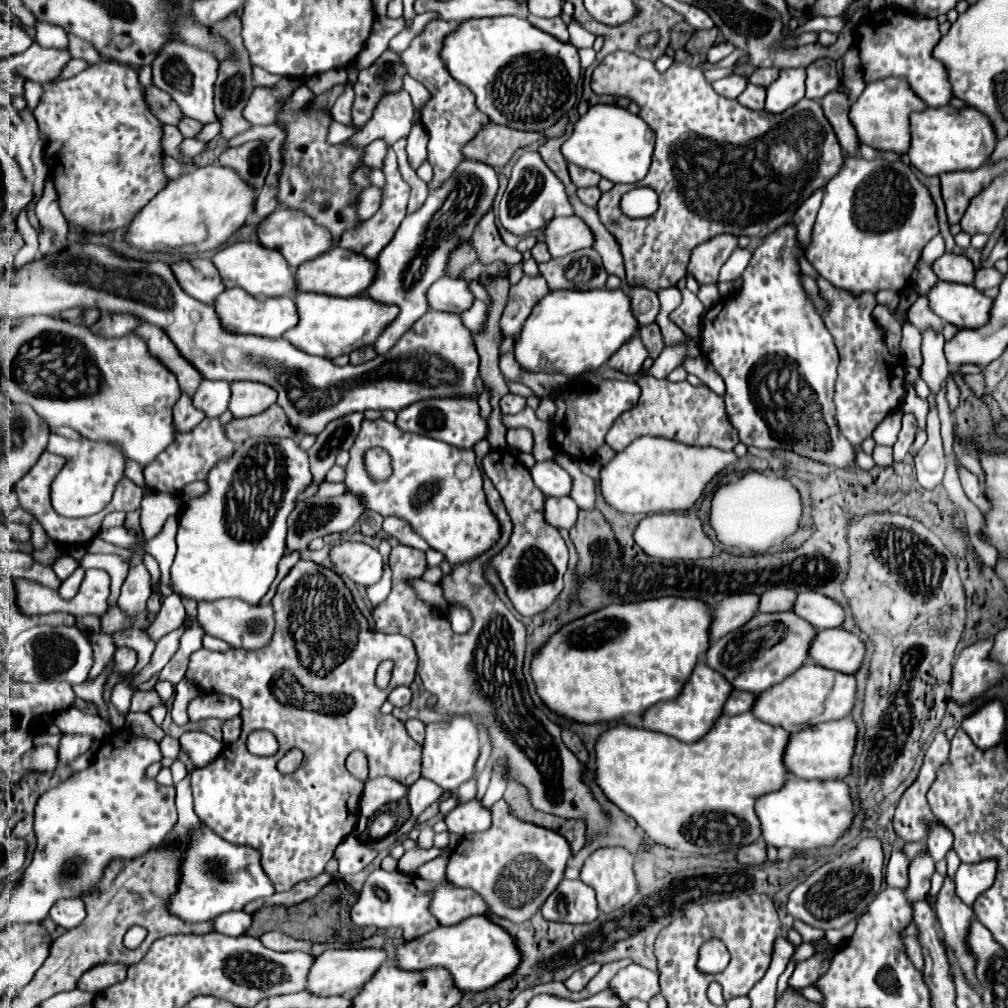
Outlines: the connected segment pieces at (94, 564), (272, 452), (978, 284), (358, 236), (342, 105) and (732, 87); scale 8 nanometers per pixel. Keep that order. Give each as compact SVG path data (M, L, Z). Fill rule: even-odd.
M85 554L79 562L80 566L85 570L90 568L101 568L111 576L111 596L109 600L117 600L119 598L119 588L127 576L129 566L115 554Z
M257 436L245 440L227 460L219 460L205 478L207 492L191 498L179 516L177 556L171 566L173 592L189 600L239 598L257 604L267 594L277 574L277 562L285 554L285 524L289 512L297 506L299 494L305 492L311 478L309 456L293 438Z
M991 266L991 268L979 268L973 286L975 286L977 290L987 290L987 288L999 286L1001 280L1003 280L1003 274L1001 274L995 266Z
M391 146L387 148L387 156L383 160L383 174L385 174L385 186L381 188L381 192L383 192L381 194L381 208L369 220L361 220L361 224L345 230L341 234L341 240L339 240L341 248L361 252L361 254L365 254L371 260L375 260L379 256L379 252L393 238L395 230L399 228L401 220L405 218L405 208L407 208L407 200L409 200L409 184L401 178L401 172L399 172L399 166L397 166L397 156L395 156Z
M347 88L345 94L339 96L339 100L331 110L331 116L335 122L341 122L345 126L351 124L351 102L353 102L353 88Z
M729 74L729 76L713 82L713 90L725 98L737 98L741 94L741 90L745 90L745 86L747 86L747 78L737 76L737 74Z

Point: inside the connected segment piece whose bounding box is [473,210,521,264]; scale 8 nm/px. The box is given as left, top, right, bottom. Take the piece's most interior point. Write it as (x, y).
(486, 239)

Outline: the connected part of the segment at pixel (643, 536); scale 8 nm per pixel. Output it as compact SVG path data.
M669 512L669 514L651 514L645 516L635 534L635 542L653 558L669 560L669 558L709 558L715 556L717 546L709 538L709 534L703 530L701 520L695 514L679 514L679 512Z

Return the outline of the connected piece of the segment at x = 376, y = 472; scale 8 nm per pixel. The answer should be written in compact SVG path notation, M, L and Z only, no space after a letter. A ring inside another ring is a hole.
M373 447L365 453L365 464L367 464L367 472L375 480L385 480L391 474L389 455L380 447Z

